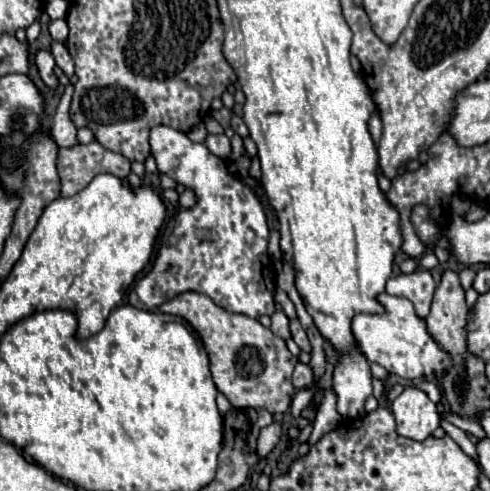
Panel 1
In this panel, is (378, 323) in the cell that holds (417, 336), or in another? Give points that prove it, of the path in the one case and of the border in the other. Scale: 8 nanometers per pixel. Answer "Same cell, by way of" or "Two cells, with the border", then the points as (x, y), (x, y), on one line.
Same cell, by way of (398, 332)

